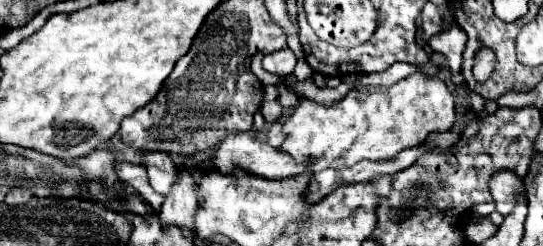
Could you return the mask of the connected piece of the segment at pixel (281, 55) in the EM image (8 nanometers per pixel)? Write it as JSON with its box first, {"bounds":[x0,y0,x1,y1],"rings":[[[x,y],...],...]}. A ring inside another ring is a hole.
{"bounds":[263,48,295,76],"rings":[[[281,48],[281,50],[275,50],[275,52],[269,52],[265,54],[263,58],[263,68],[275,76],[287,76],[293,72],[295,68],[295,54],[291,48]]]}

